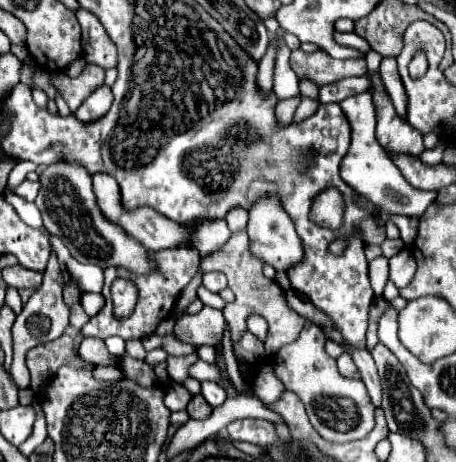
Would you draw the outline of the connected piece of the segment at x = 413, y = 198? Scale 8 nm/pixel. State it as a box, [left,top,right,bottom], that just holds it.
[340,90,437,216]

